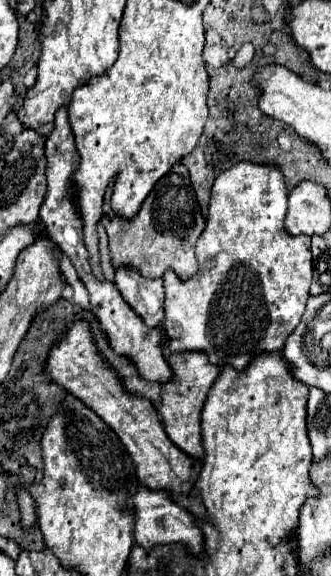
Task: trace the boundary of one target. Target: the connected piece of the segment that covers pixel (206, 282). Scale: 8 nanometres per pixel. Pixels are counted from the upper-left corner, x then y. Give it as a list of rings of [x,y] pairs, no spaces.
[[[241,161],[229,167],[227,171],[221,171],[211,187],[211,199],[209,199],[209,213],[207,213],[207,225],[205,231],[201,233],[197,241],[197,261],[199,261],[199,271],[191,281],[179,279],[177,273],[167,273],[163,275],[165,281],[165,333],[171,339],[171,351],[205,351],[209,355],[209,361],[217,367],[231,365],[235,369],[245,369],[247,363],[263,353],[263,351],[281,351],[287,335],[299,325],[301,315],[305,311],[305,301],[309,297],[309,285],[311,285],[311,275],[313,275],[313,257],[311,257],[311,237],[291,237],[285,231],[285,211],[287,211],[287,195],[289,189],[285,185],[283,173],[277,165],[259,165],[251,161]]]

